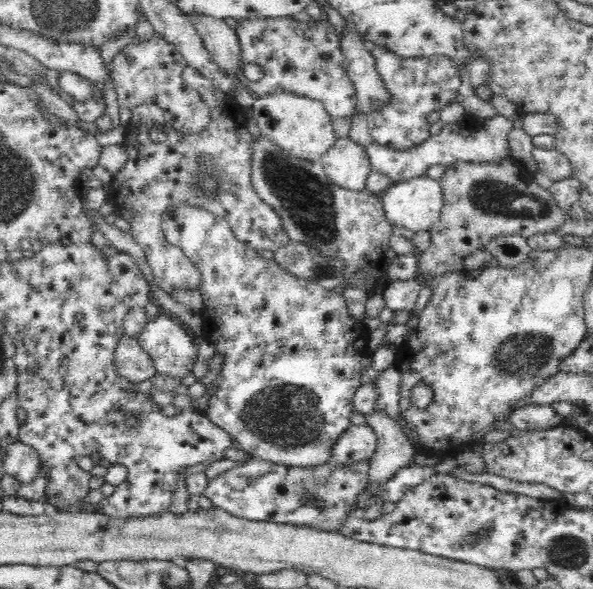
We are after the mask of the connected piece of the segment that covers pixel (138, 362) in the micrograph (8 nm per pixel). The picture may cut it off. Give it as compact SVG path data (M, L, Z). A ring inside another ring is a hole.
M125 335L122 340L115 352L119 374L133 382L143 382L158 374L153 358L143 349L139 340L129 335Z

